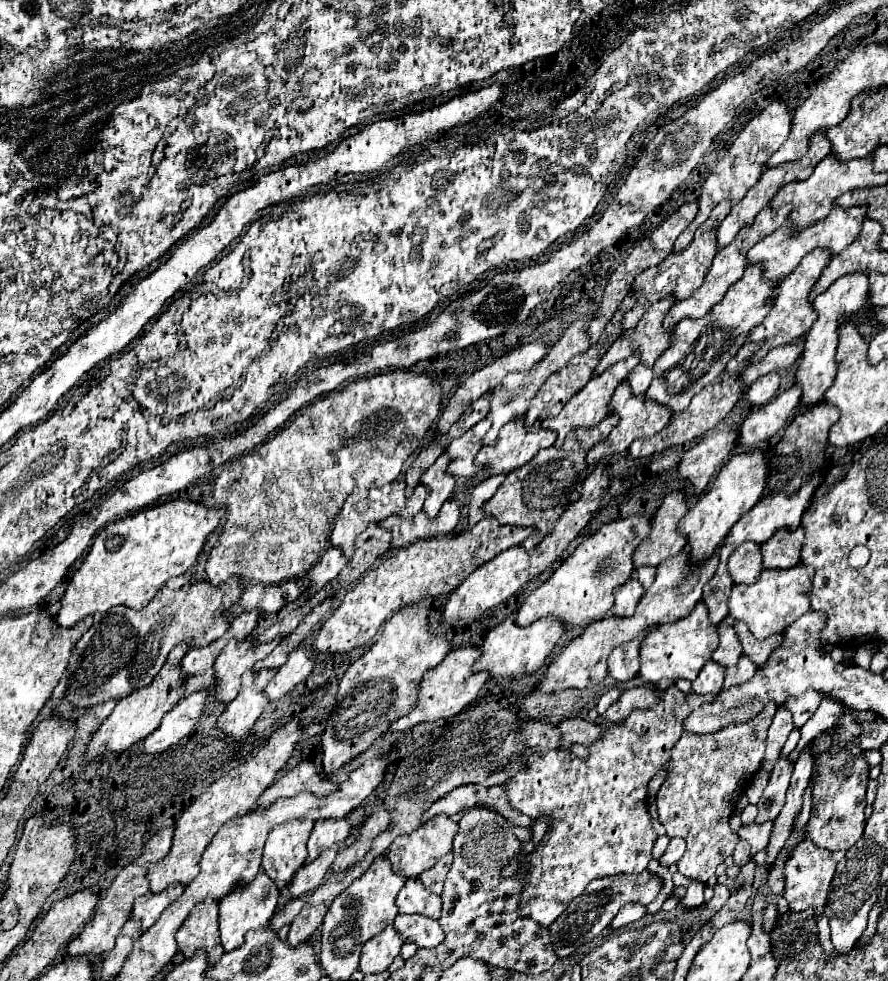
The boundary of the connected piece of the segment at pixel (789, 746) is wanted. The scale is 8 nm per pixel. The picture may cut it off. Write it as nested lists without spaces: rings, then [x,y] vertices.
[[[795,727],[792,730],[791,734],[789,735],[789,737],[781,751],[780,756],[787,757],[790,754],[790,752],[795,750],[795,748],[798,745],[800,736],[801,736],[800,729]]]

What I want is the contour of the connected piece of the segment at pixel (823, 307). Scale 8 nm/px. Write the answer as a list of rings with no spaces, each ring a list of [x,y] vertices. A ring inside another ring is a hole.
[[[861,272],[841,276],[833,286],[829,286],[823,294],[819,294],[815,298],[813,306],[815,306],[819,318],[807,332],[805,352],[803,352],[803,356],[799,360],[799,368],[797,368],[797,384],[803,388],[801,404],[813,406],[819,400],[823,400],[823,394],[831,386],[831,382],[835,378],[835,368],[837,368],[835,350],[837,350],[837,340],[839,340],[839,334],[837,334],[839,318],[845,314],[851,314],[851,312],[859,312],[859,310],[867,308],[867,304],[869,304],[869,278]]]

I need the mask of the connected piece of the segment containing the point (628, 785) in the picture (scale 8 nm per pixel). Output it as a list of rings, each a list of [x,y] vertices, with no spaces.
[[[671,684],[661,692],[661,698],[653,708],[633,710],[633,714],[619,726],[603,724],[605,734],[599,742],[589,746],[591,754],[587,760],[579,760],[567,750],[543,750],[531,754],[525,766],[505,782],[509,804],[533,820],[545,816],[549,828],[539,846],[529,856],[519,900],[521,918],[531,918],[539,926],[549,926],[563,914],[567,904],[585,890],[591,880],[613,874],[641,874],[647,868],[653,844],[657,840],[651,816],[647,812],[647,784],[671,760],[671,748],[683,734],[683,720],[701,704],[715,700],[717,694],[685,694],[675,684]]]

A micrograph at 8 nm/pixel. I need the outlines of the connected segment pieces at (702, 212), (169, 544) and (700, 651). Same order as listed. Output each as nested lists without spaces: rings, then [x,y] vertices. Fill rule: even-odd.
[[[777,100],[771,106],[767,106],[761,114],[757,114],[735,138],[733,146],[727,150],[725,158],[715,166],[715,170],[709,174],[709,178],[705,180],[705,186],[701,190],[701,198],[699,198],[699,212],[695,216],[695,220],[685,228],[685,232],[681,232],[681,236],[675,242],[675,252],[681,252],[685,246],[689,246],[689,242],[693,240],[695,230],[709,218],[711,210],[725,198],[729,198],[733,204],[737,204],[747,190],[757,184],[757,180],[761,178],[761,174],[765,172],[765,164],[771,158],[773,152],[779,150],[779,146],[787,140],[789,132],[791,132],[791,124],[793,124],[793,110],[789,108],[789,104],[785,100]]]
[[[175,500],[111,522],[95,538],[81,568],[73,574],[61,600],[63,606],[55,616],[57,622],[71,628],[85,616],[107,612],[119,604],[141,610],[169,578],[195,564],[207,536],[217,528],[223,514],[223,508],[207,508],[195,504],[195,500]]]
[[[699,602],[687,618],[673,622],[673,626],[657,626],[645,636],[645,640],[641,642],[639,678],[651,684],[675,682],[677,678],[693,682],[693,678],[697,678],[701,668],[711,660],[711,654],[715,652],[717,646],[719,646],[717,626],[711,624],[707,606]]]

